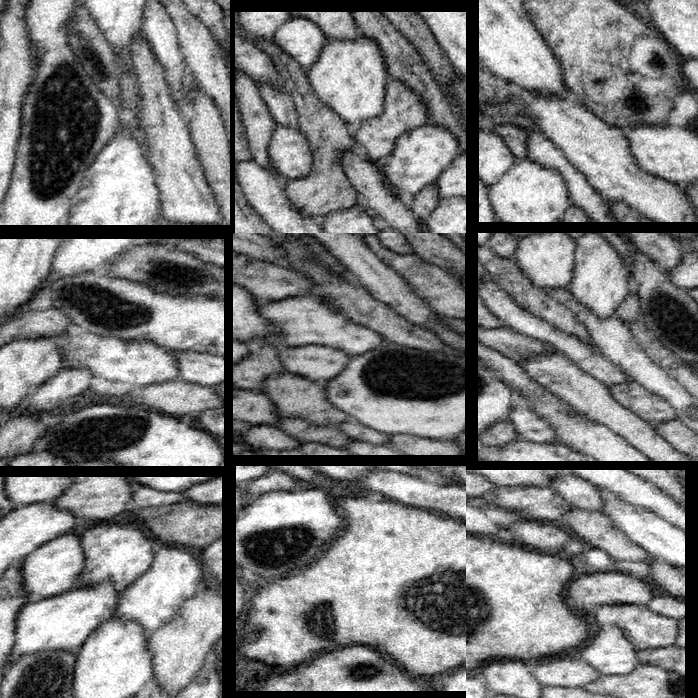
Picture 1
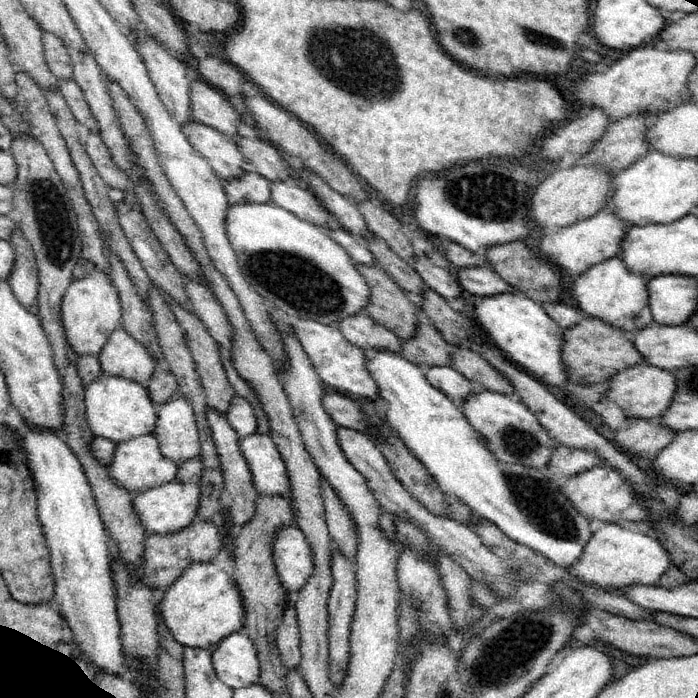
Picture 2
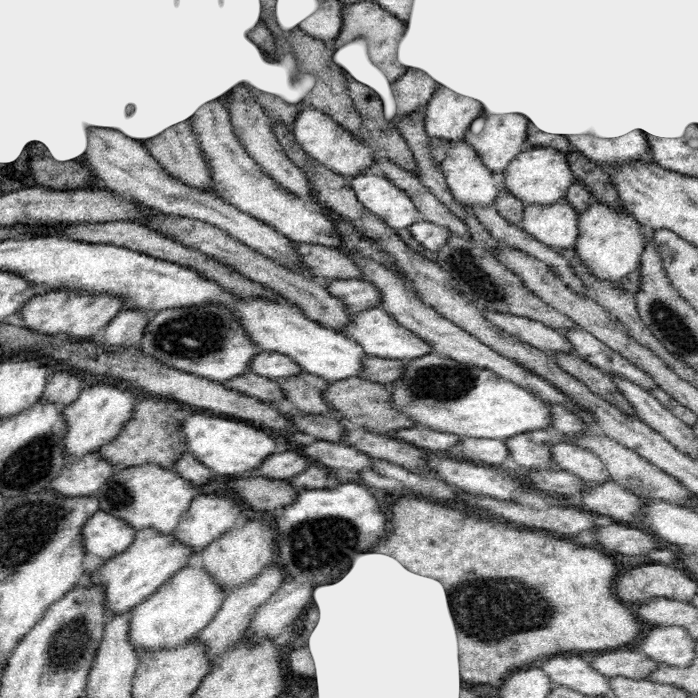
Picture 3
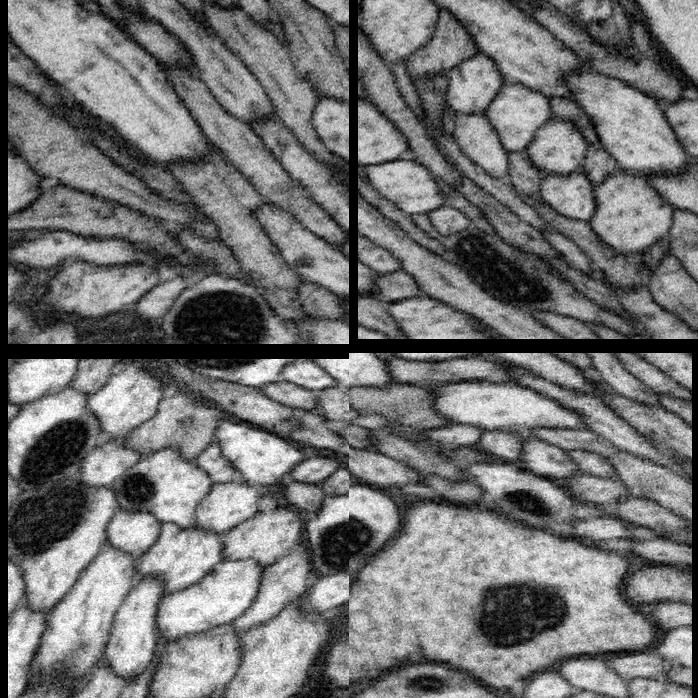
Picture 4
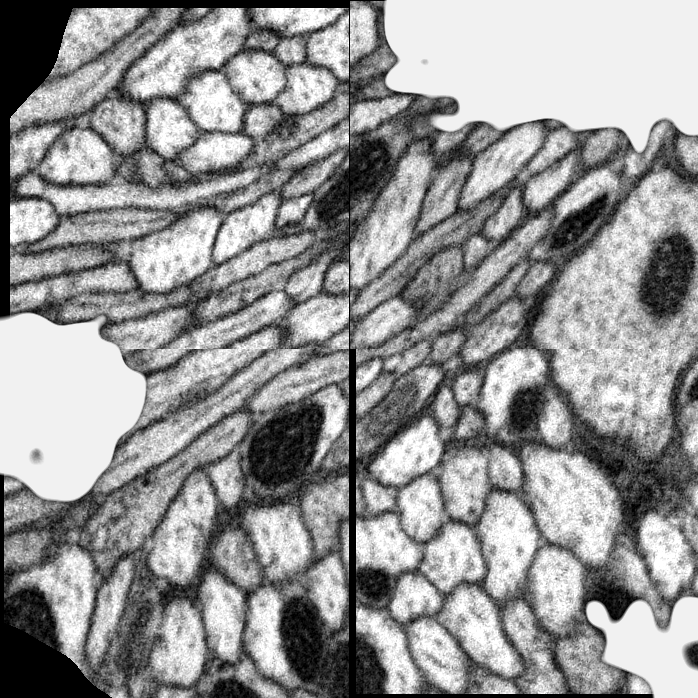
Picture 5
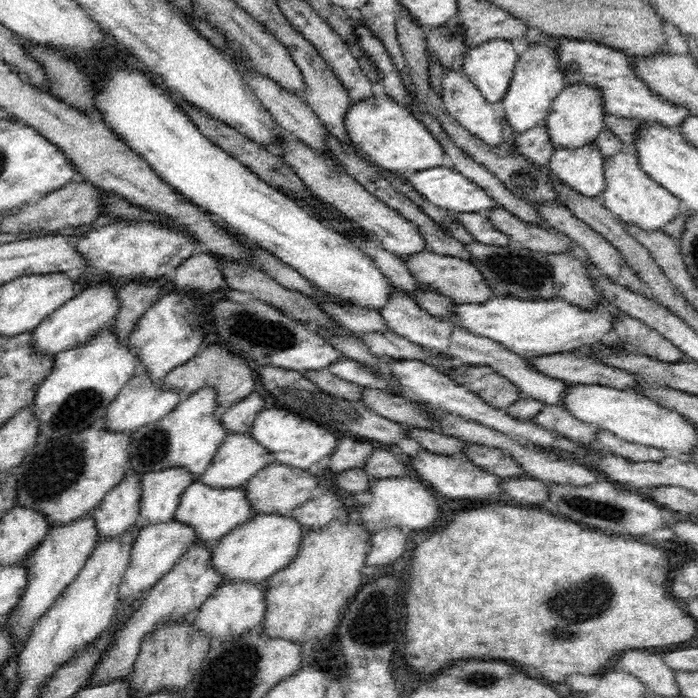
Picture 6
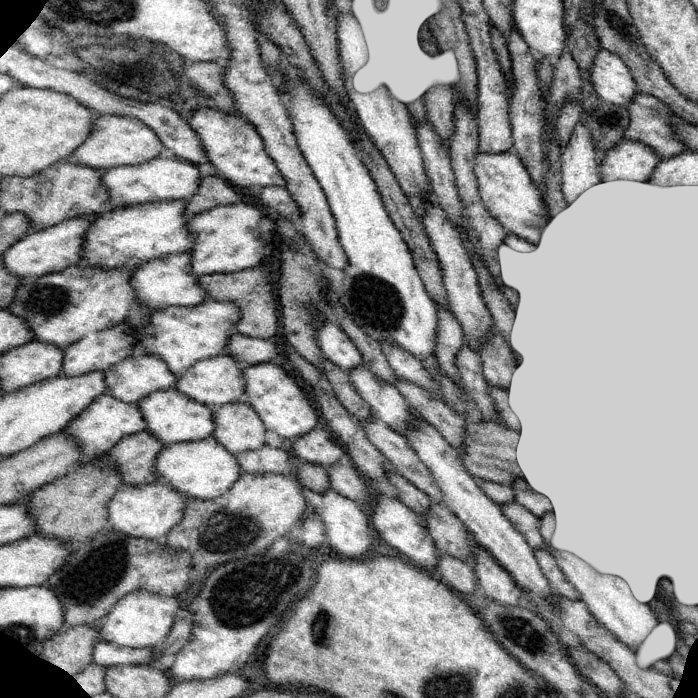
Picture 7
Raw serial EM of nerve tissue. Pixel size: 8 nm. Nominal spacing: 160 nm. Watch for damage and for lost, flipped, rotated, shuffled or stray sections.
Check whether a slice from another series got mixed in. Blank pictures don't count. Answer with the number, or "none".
none

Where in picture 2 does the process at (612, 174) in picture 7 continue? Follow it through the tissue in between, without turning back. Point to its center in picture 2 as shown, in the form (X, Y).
(162, 510)

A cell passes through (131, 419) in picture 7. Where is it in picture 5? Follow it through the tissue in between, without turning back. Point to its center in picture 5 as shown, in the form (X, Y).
(470, 614)

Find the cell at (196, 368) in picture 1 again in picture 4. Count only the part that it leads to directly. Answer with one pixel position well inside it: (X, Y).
(303, 372)

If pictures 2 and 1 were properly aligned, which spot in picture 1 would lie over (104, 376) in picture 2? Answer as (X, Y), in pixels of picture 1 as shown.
(568, 202)

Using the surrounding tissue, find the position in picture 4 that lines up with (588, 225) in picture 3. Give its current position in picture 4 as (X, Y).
(596, 214)

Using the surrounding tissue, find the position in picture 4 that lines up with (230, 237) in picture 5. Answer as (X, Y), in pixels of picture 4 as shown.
(412, 171)

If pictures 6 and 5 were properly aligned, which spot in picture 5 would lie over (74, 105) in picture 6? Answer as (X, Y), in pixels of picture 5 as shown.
(16, 496)

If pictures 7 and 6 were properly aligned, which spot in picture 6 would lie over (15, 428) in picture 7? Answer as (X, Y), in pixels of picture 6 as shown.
(97, 582)

